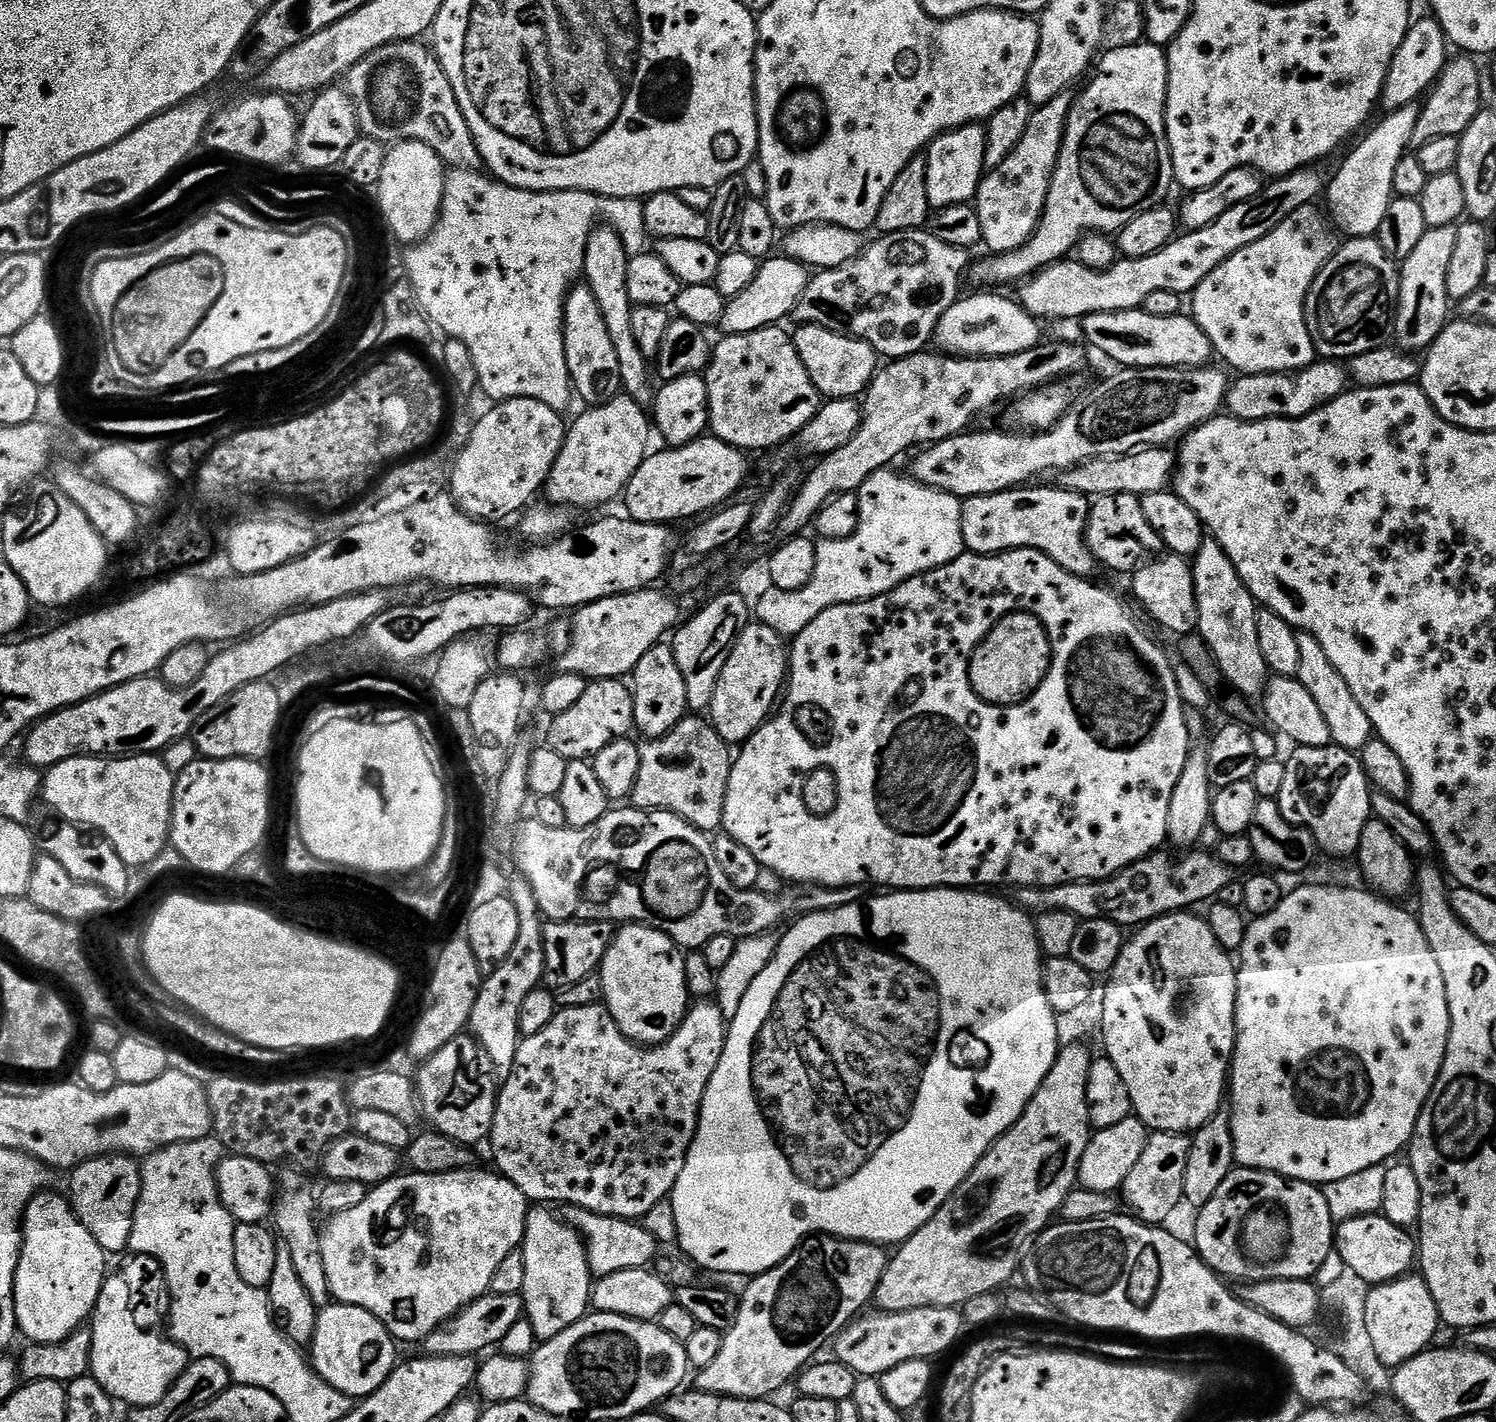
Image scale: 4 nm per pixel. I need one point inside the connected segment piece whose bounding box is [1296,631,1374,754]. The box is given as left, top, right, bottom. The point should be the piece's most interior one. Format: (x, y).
(1350, 729)

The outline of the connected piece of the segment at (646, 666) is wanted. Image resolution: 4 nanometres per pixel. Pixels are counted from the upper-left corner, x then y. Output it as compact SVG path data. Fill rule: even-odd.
M661 642L646 650L642 662L638 662L638 666L630 674L630 687L636 719L634 728L637 733L641 732L641 737L664 736L679 720L683 720L689 711L686 683L675 662L671 643Z

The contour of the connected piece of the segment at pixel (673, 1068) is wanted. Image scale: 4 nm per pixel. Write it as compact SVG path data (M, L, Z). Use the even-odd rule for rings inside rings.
M593 1002L580 1004L577 1008L560 1008L556 1017L546 1026L546 1030L538 1030L538 1034L523 1037L517 1046L517 1056L514 1058L513 1069L508 1077L502 1080L496 1097L496 1113L492 1119L490 1143L492 1156L496 1159L495 1171L514 1182L518 1190L529 1202L540 1206L576 1205L598 1215L639 1221L641 1217L655 1208L661 1207L671 1197L674 1186L678 1182L678 1174L682 1174L682 1166L688 1157L692 1140L696 1137L696 1127L700 1121L700 1107L706 1094L706 1086L722 1058L724 1038L726 1035L726 1016L712 1002L696 1002L689 1007L684 1021L678 1026L676 1033L664 1044L655 1046L637 1046L627 1040L618 1030L614 1018L603 1003Z

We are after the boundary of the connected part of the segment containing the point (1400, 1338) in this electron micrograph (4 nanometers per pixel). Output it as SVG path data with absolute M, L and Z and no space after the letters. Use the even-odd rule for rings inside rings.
M1407 1274L1388 1284L1375 1285L1367 1299L1365 1320L1374 1351L1389 1370L1399 1368L1419 1352L1427 1352L1435 1341L1432 1339L1435 1338L1436 1331L1442 1328L1434 1294L1430 1294L1423 1275L1420 1274Z

